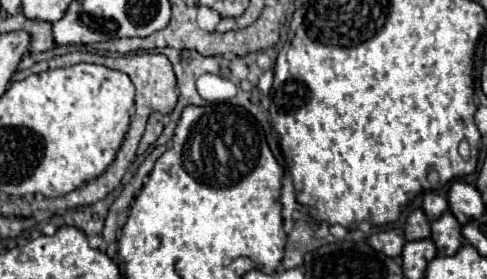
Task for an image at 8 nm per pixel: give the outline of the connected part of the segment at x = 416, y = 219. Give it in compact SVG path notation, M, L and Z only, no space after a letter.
M421 208L413 210L405 222L405 240L421 240L429 236L431 236L431 228L423 210Z

